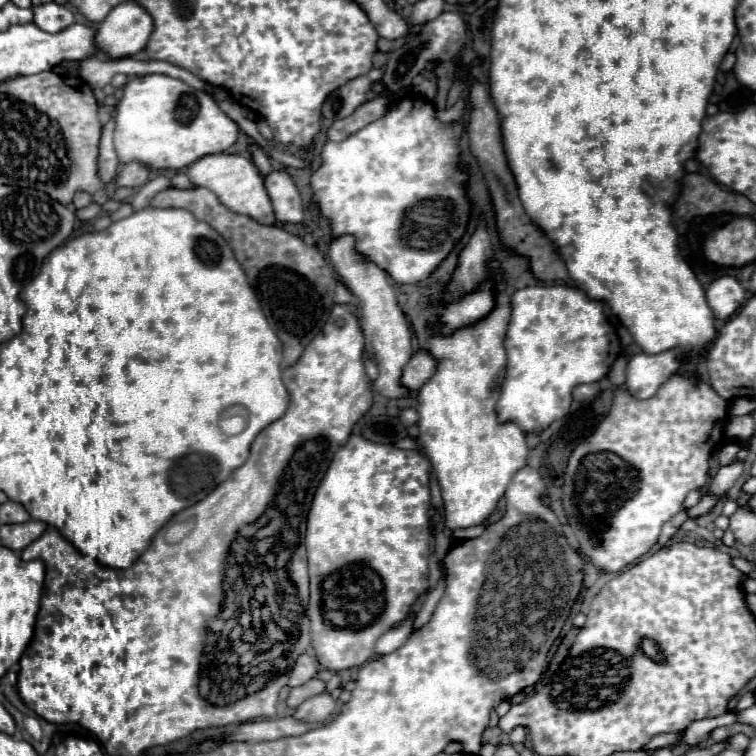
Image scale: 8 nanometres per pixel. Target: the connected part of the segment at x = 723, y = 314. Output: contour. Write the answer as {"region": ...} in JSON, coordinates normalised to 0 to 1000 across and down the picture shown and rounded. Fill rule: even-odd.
{"region":[[[951,366],[935,377],[935,401],[948,422],[964,422],[983,401],[988,390],[972,366]]]}

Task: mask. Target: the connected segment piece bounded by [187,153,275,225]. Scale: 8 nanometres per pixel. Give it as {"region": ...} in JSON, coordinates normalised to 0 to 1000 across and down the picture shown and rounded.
{"region":[[[290,202],[290,205],[271,205],[247,224],[247,234],[258,247],[274,247],[279,250],[290,266],[308,282],[313,284],[327,284],[335,287],[337,292],[345,292],[348,298],[361,298],[364,284],[361,274],[356,266],[356,258],[351,253],[348,237],[343,224],[335,218],[329,208],[321,205],[303,205],[303,202]]]}

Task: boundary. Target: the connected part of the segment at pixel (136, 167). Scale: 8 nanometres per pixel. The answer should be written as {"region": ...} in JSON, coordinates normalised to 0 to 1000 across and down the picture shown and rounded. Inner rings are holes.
{"region":[[[173,213],[173,216],[160,218],[152,242],[155,247],[187,247],[197,239],[197,231],[200,226],[194,218],[187,218],[184,213]]]}

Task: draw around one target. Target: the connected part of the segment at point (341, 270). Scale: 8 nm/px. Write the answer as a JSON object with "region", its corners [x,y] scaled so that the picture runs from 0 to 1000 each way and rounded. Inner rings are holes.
{"region":[[[464,311],[440,316],[435,324],[435,345],[440,348],[446,364],[451,366],[451,372],[462,380],[462,385],[475,396],[478,403],[478,417],[480,417],[480,440],[483,440],[483,462],[491,472],[491,478],[499,483],[501,496],[493,504],[493,515],[512,525],[512,528],[530,528],[530,525],[541,525],[541,515],[536,515],[530,509],[530,493],[533,485],[538,483],[538,478],[546,470],[544,462],[544,443],[533,419],[530,406],[525,403],[522,396],[522,385],[515,374],[515,366],[507,356],[501,356],[493,348],[480,345],[480,340],[470,332],[467,327],[470,316]]]}

